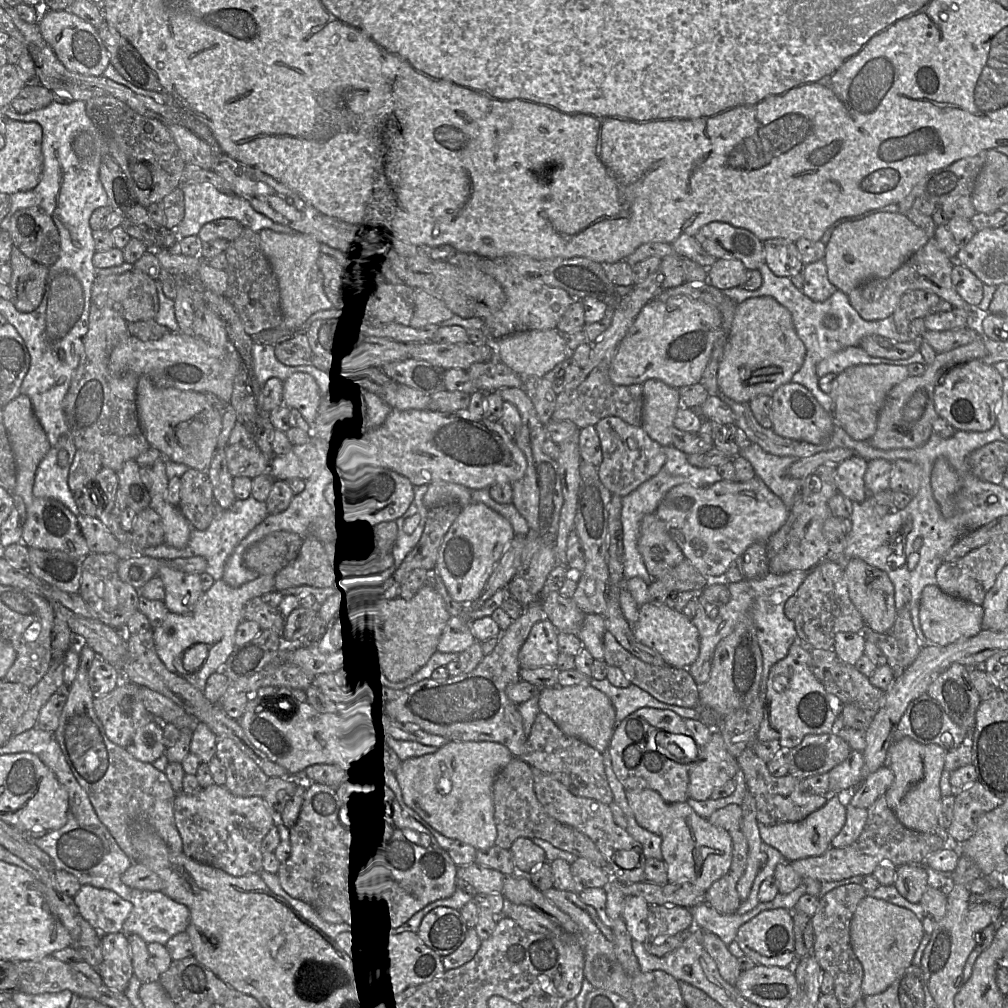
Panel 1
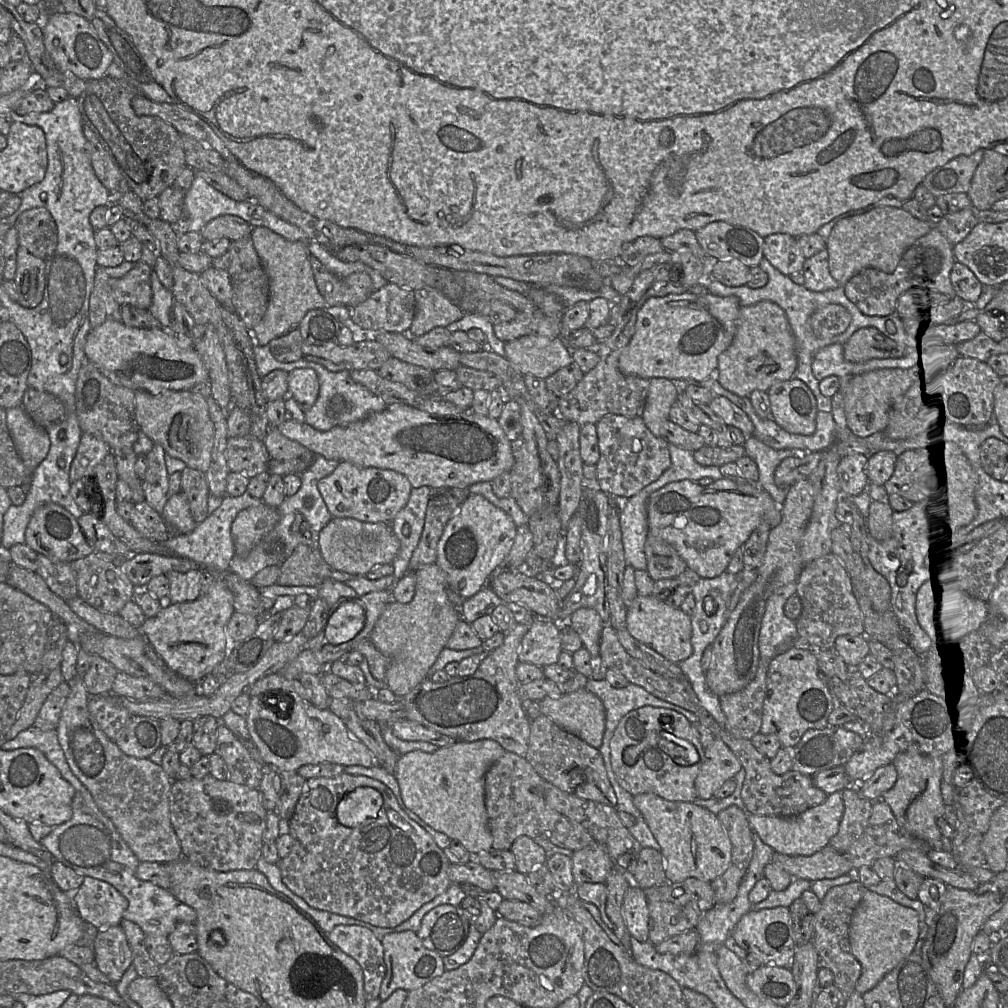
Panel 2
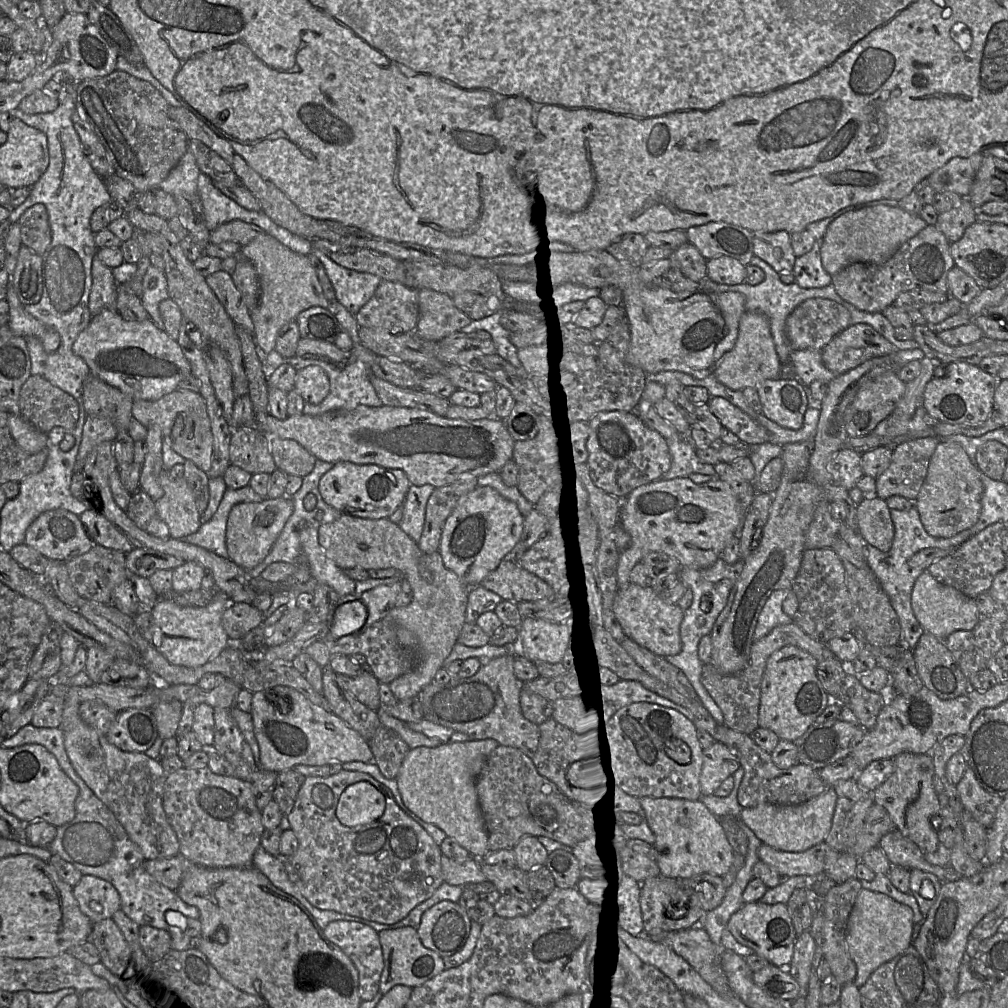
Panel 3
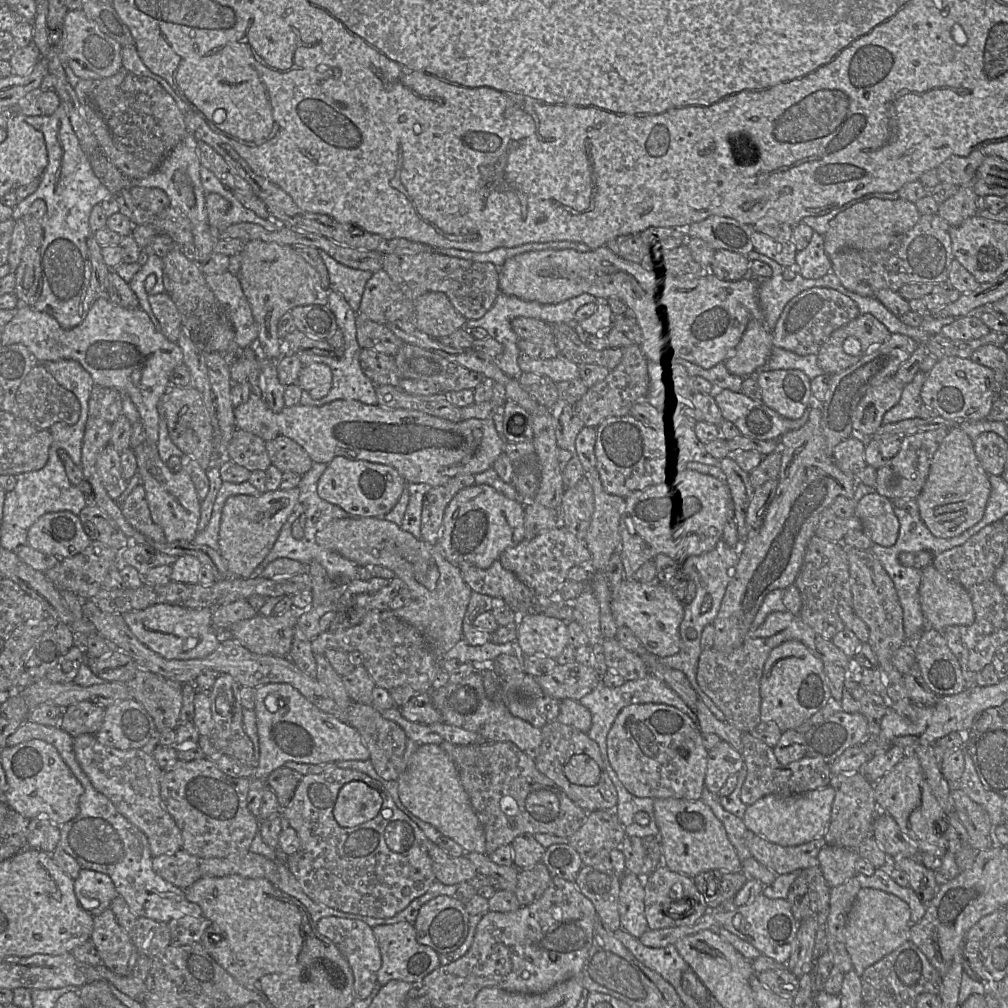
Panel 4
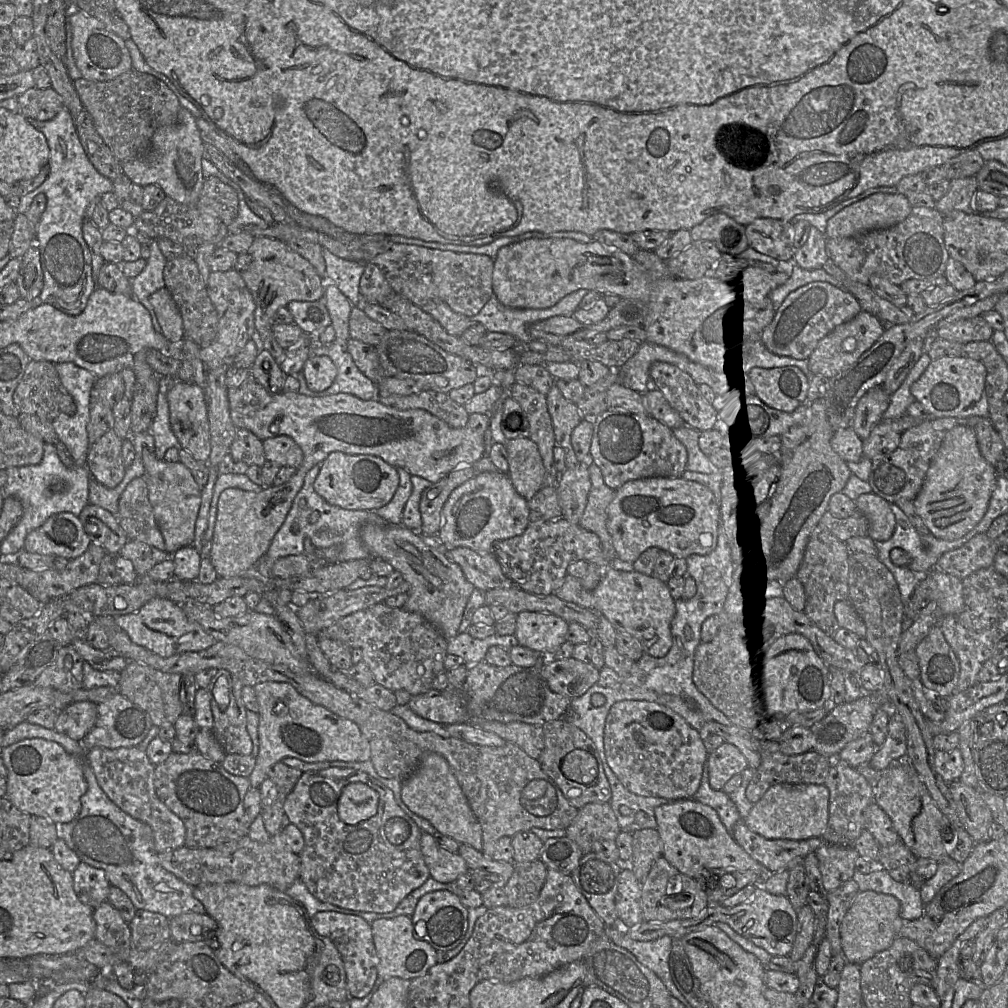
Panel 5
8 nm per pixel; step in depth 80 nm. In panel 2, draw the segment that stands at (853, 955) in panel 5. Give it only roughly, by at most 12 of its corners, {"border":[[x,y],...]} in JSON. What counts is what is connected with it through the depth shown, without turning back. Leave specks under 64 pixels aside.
{"border":[[867,890],[849,926],[864,994],[914,952],[918,913]]}

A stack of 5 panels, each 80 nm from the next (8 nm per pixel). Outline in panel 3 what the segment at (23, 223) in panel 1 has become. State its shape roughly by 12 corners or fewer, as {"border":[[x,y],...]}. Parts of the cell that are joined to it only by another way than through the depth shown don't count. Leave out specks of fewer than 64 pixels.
{"border":[[43,204],[18,221],[22,245],[42,256],[52,240]]}

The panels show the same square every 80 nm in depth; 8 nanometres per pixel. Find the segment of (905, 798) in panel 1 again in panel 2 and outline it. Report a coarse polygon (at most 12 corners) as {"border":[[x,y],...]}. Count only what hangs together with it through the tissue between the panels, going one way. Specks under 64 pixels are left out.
{"border":[[903,751],[881,796],[906,832],[935,846],[945,805],[939,754]]}

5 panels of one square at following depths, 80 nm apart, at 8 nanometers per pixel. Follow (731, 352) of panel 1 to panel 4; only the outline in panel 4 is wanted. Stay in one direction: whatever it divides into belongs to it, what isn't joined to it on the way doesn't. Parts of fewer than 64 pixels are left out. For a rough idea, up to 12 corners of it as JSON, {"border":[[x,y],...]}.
{"border":[[752,319],[733,354],[729,373],[755,375],[767,362],[772,333]]}

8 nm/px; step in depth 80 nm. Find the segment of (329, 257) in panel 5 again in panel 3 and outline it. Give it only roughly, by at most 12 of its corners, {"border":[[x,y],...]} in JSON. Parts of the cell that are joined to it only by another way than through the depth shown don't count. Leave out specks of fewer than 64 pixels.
{"border":[[317,248],[337,301],[355,315],[382,279],[340,266]]}

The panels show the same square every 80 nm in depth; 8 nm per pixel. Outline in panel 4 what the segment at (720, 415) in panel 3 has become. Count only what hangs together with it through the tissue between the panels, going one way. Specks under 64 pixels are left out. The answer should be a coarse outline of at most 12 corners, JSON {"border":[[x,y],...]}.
{"border":[[742,392],[714,396],[724,420],[742,436],[779,440],[803,426]]}

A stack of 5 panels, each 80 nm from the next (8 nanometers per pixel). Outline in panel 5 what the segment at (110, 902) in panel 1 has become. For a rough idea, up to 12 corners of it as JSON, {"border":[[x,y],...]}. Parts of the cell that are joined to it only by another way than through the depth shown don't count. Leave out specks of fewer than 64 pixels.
{"border":[[80,861],[74,892],[95,909],[107,901],[110,883],[103,870]]}

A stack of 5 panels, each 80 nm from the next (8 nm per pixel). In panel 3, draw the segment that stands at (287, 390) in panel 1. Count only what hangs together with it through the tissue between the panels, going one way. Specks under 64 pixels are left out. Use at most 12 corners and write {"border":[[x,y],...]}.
{"border":[[321,367],[297,370],[294,389],[305,402],[319,404],[329,394]]}

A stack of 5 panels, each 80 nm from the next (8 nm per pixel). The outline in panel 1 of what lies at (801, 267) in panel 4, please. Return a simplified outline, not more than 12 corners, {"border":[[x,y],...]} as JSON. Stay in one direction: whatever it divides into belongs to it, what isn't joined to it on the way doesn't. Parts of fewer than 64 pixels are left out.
{"border":[[824,258],[803,266],[802,292],[815,302],[837,287]]}

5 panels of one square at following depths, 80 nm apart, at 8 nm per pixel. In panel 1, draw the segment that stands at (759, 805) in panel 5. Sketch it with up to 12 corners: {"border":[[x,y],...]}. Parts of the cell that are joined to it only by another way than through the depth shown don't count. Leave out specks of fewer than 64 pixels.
{"border":[[833,794],[799,822],[758,823],[788,862],[820,856],[846,821]]}

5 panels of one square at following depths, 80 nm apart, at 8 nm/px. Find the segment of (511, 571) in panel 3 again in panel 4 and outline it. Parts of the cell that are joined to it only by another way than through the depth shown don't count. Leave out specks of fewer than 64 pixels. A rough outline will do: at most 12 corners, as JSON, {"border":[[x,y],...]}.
{"border":[[499,559],[458,567],[472,591],[505,602],[538,599]]}

